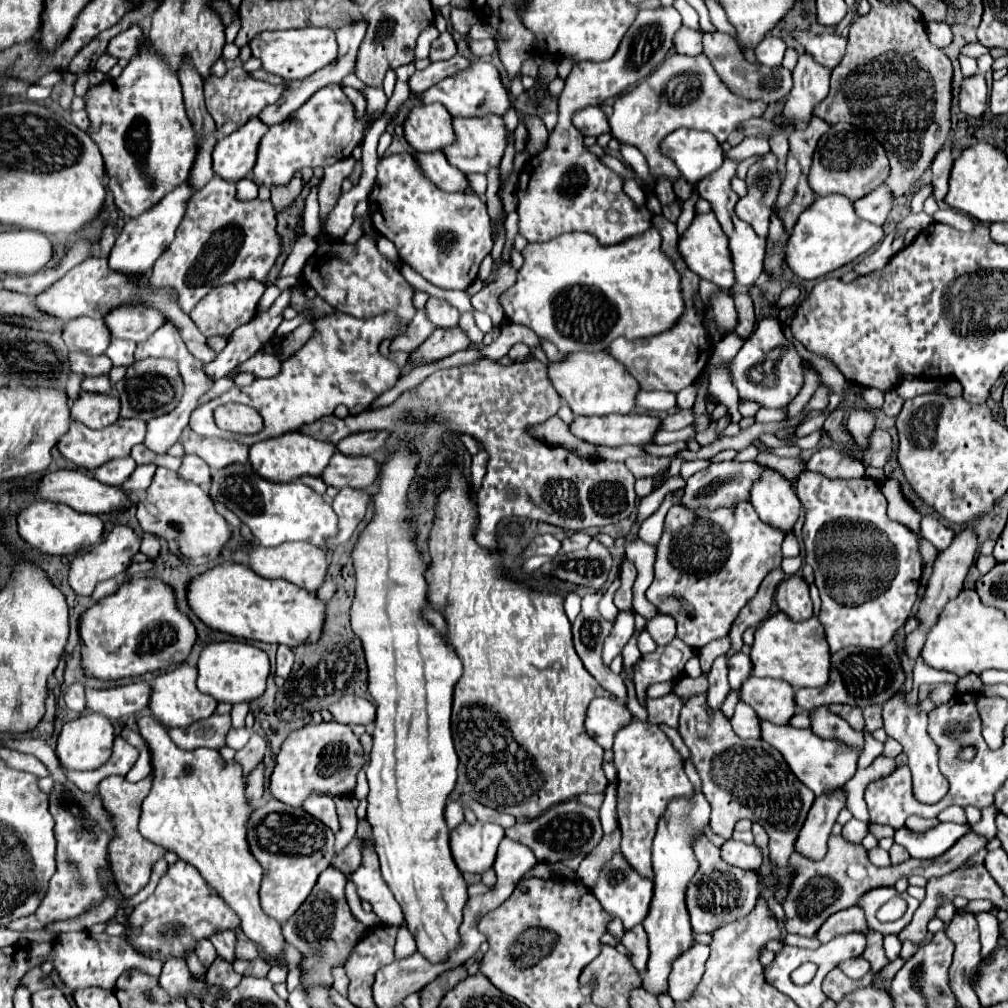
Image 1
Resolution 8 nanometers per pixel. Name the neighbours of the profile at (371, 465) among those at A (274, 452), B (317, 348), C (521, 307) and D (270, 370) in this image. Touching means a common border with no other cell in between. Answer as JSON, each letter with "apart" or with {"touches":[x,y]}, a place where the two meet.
{"A":{"touches":[327,464]},"B":"apart","C":"apart","D":"apart"}

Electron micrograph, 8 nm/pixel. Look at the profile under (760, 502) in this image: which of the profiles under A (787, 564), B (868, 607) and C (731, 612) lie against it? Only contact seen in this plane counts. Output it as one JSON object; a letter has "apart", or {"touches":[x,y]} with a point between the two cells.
{"A":"apart","B":{"touches":[798,498]},"C":{"touches":[765,522]}}

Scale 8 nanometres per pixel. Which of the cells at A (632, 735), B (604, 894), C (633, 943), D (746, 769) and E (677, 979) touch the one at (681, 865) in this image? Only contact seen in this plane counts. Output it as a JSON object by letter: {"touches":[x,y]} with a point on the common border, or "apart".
{"A":{"touches":[657,828]},"B":{"touches":[650,903]},"C":{"touches":[648,948]},"D":{"touches":[708,804]},"E":{"touches":[671,966]}}

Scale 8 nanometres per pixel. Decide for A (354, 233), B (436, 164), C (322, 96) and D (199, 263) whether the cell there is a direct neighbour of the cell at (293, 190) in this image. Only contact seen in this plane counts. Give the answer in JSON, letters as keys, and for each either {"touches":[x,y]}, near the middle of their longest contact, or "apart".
{"A":"apart","B":"apart","C":{"touches":[288,181]},"D":{"touches":[272,205]}}

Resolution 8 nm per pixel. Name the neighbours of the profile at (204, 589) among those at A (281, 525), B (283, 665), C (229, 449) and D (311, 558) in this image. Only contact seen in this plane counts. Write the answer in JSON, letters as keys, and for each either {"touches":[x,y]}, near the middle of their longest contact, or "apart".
{"A":"apart","B":{"touches":[286,646]},"C":"apart","D":{"touches":[281,578]}}

